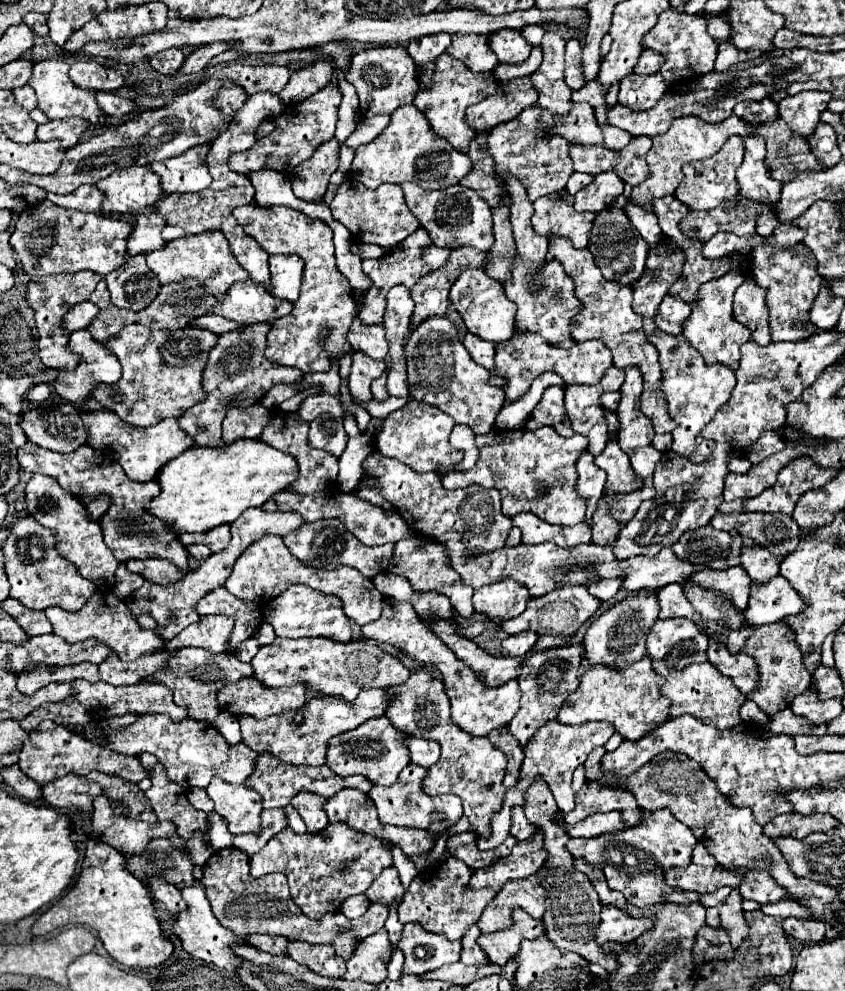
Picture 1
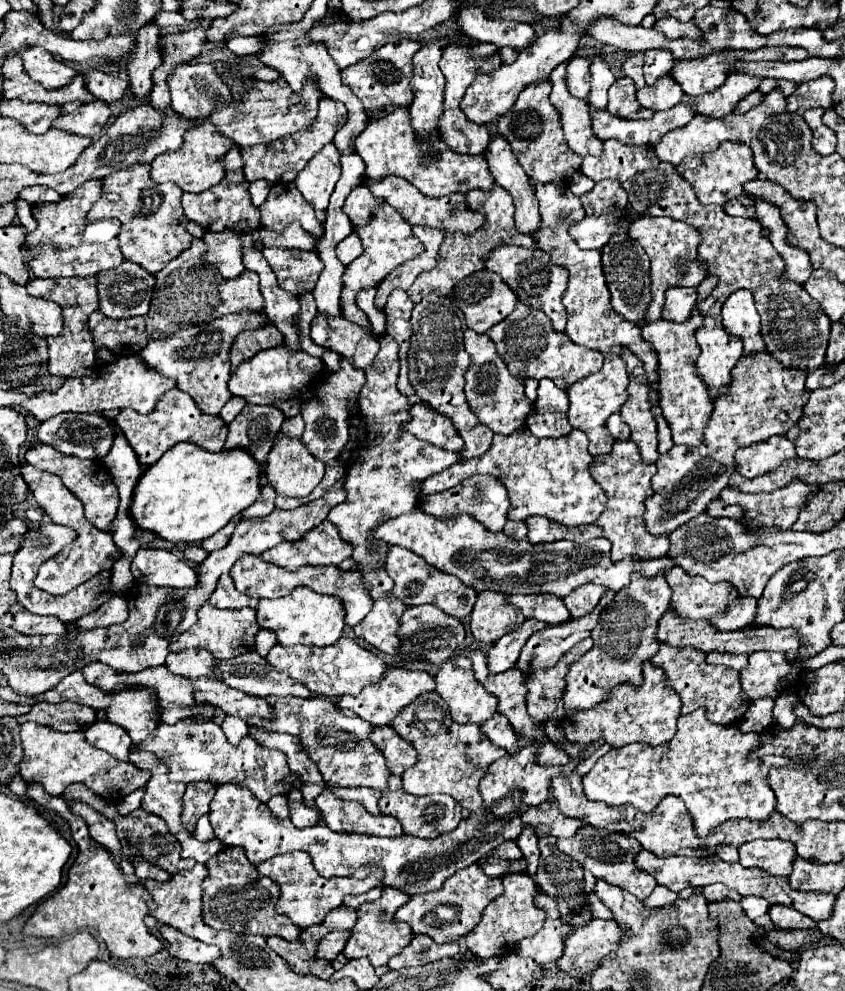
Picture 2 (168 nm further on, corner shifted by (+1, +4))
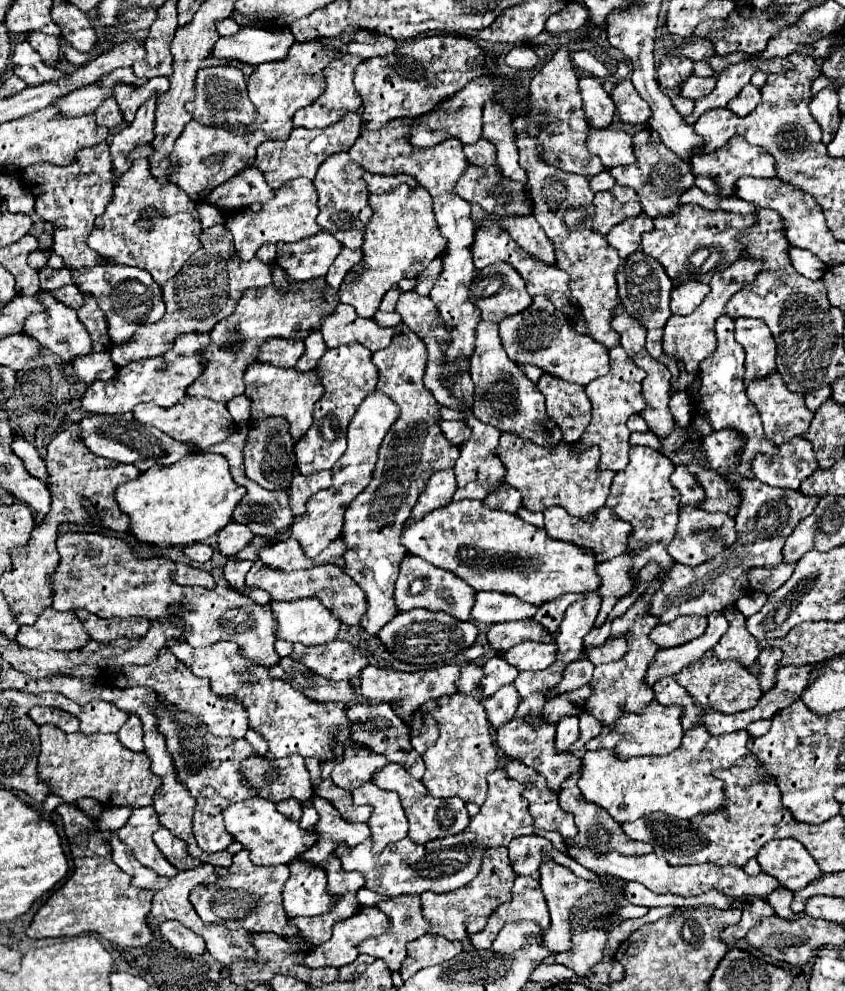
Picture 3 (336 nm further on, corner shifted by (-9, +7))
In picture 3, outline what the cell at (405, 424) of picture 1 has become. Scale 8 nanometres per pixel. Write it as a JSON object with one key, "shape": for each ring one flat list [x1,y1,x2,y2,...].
{"shape":[[440,420,438,426,444,432,444,436,448,438,448,442,452,442,454,446,460,446,464,440,470,438,470,428,464,422,446,422,446,420]]}

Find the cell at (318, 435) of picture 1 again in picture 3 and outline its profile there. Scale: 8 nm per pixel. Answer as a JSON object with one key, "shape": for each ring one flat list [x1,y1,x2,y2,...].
{"shape":[[358,342,326,350,316,368,324,386,324,394,314,404,314,422,310,430,294,446,300,474,330,470,334,466,334,462,346,450,346,426,350,424,354,410,358,410,358,404,362,404,362,400,374,392,378,382,378,368,372,364,372,352]]}

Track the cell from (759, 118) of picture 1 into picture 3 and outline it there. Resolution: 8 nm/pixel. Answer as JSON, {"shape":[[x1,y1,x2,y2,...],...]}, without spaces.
{"shape":[[746,86,740,94,738,94,738,98,734,98,730,104,728,104,728,108,730,108,730,112,734,112,734,114,738,114,738,116,746,116,746,114,750,114,756,106,758,106,758,102,760,102,760,90,756,88,756,86]]}

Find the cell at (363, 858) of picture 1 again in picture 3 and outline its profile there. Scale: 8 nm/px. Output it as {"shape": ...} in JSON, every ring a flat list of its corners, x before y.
{"shape":[[300,858,290,862,290,880,286,882,284,910,288,918,320,916,334,908,342,896,332,896,326,890,326,872,320,866,312,866]]}

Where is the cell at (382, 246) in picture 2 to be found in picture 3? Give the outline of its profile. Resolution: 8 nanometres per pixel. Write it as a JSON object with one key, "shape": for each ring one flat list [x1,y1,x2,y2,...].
{"shape":[[404,184,388,194,370,196,368,204,374,214,364,232,364,256,340,284,340,302,354,306,362,318,374,316,390,286,402,278,416,278,446,248,446,238,442,238,434,220,430,194,422,186,410,190]]}

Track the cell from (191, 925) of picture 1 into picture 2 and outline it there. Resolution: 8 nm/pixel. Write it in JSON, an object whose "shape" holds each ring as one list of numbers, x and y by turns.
{"shape":[[162,925,158,931,160,931,162,939,168,941,168,951,176,959,192,961,192,963,212,963,220,955,220,951,214,945,206,945,196,939,190,939,184,933,180,933,178,929]]}

